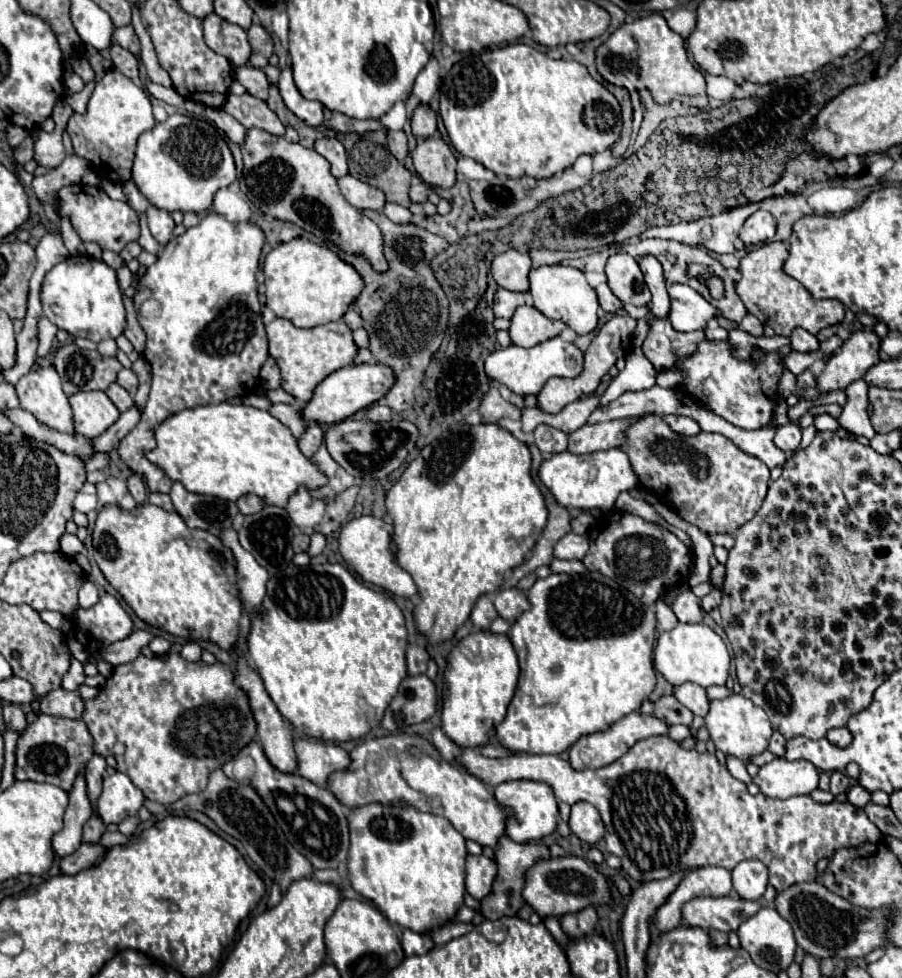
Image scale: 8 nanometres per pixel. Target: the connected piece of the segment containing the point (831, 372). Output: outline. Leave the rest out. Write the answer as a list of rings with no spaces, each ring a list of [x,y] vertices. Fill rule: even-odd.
[[[855,331],[829,359],[817,377],[817,389],[829,393],[845,389],[879,363],[879,337],[873,331]]]

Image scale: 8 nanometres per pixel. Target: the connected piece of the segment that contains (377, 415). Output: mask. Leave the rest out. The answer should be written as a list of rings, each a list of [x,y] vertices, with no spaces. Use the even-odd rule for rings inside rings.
[[[371,405],[367,409],[367,419],[369,421],[375,421],[375,423],[389,421],[391,419],[391,409],[389,407],[383,407],[383,405]]]

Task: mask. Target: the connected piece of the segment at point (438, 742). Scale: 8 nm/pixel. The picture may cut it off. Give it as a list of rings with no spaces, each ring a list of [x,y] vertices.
[[[435,727],[435,729],[433,729],[431,741],[433,741],[433,745],[437,747],[437,751],[441,753],[441,757],[443,757],[445,761],[449,761],[449,763],[453,763],[453,759],[461,753],[461,747],[455,745],[455,743],[441,731],[441,727]]]

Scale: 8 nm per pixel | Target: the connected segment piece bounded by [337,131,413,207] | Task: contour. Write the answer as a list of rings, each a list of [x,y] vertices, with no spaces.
[[[383,131],[365,133],[365,135],[359,135],[359,133],[337,133],[337,139],[343,143],[343,147],[345,147],[347,155],[349,155],[349,173],[355,179],[361,179],[363,183],[369,183],[369,185],[381,189],[389,203],[397,203],[397,205],[409,207],[407,191],[409,191],[413,175],[389,153]]]

